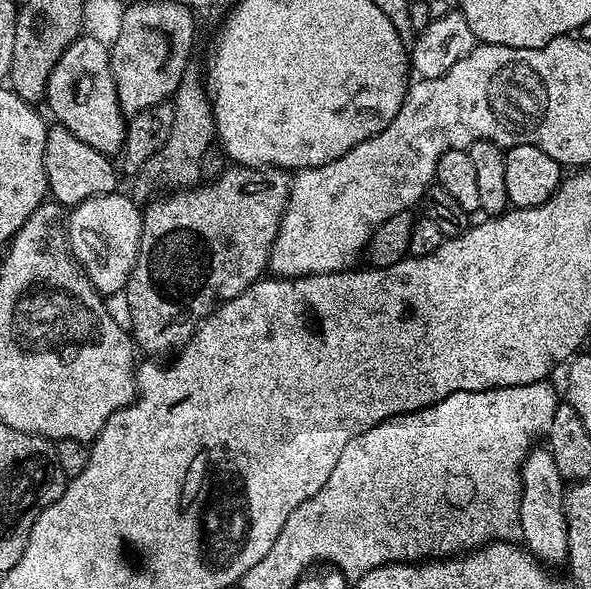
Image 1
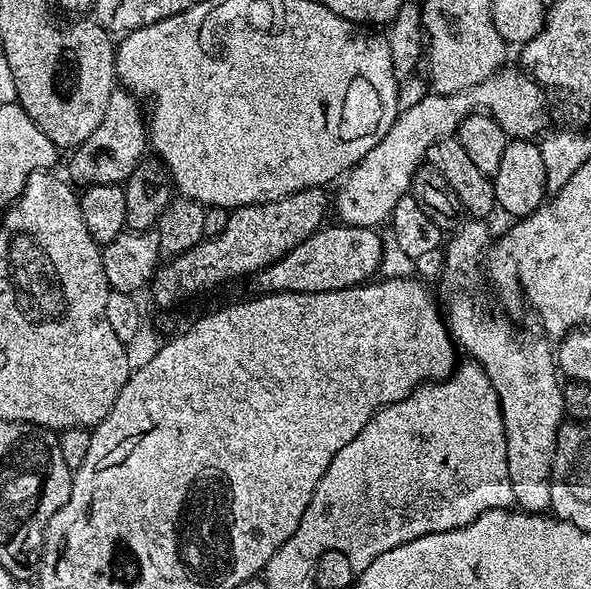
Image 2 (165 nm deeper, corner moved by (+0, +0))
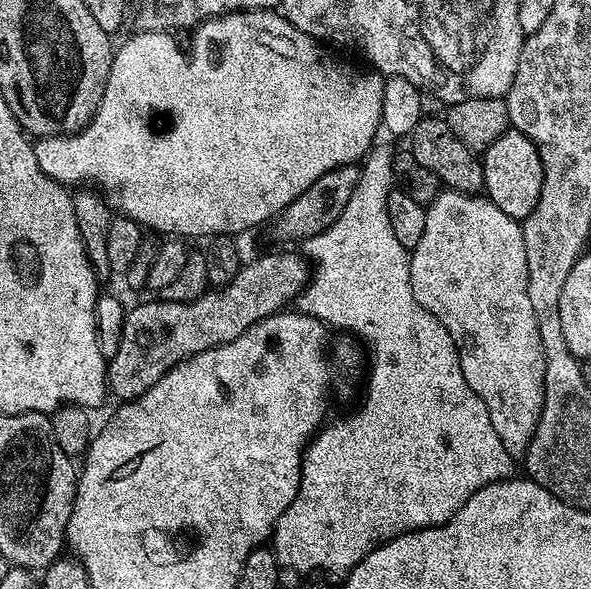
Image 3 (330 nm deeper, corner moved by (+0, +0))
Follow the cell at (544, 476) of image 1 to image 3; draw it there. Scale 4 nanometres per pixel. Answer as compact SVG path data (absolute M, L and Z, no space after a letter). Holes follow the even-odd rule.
M441 191L436 201L427 205L426 227L422 229L422 238L418 242L418 246L410 249L408 261L410 262L410 286L414 290L414 298L418 298L420 305L426 310L430 310L430 314L434 314L438 318L438 322L442 322L442 326L446 326L450 338L454 338L456 349L460 355L462 374L466 378L470 390L474 390L478 394L478 398L482 398L482 402L490 414L490 422L494 425L498 438L502 438L502 446L506 446L506 450L514 458L523 457L524 451L530 446L530 438L538 426L538 418L542 414L546 362L542 350L542 338L538 334L538 318L534 318L534 306L530 306L526 242L521 221L510 218L510 214L502 214L502 210L498 210L498 206L494 206L494 202L489 200L487 195L468 196L464 192Z

